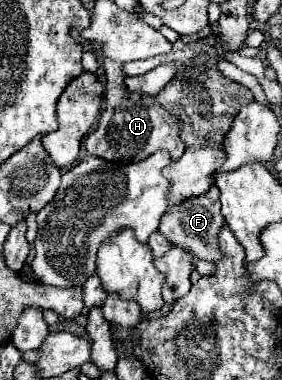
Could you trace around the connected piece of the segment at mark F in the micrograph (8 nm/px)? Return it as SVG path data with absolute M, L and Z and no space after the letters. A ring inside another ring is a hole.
M212 185L208 193L204 193L198 199L188 199L184 201L180 207L176 207L170 213L164 213L162 221L160 221L160 233L172 241L178 243L186 249L190 249L194 253L196 259L204 259L204 261L218 261L218 257L222 257L222 251L218 249L218 233L222 231L226 219L220 213L220 201L218 201L220 193L218 187Z

